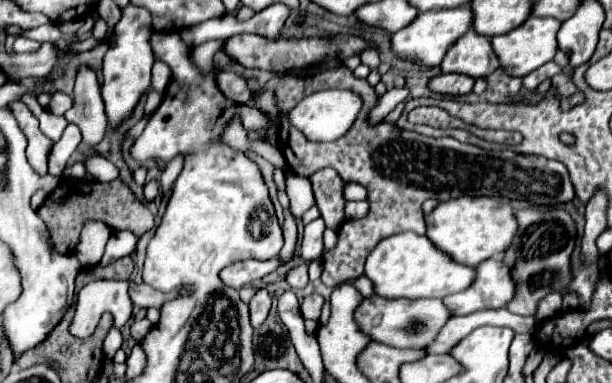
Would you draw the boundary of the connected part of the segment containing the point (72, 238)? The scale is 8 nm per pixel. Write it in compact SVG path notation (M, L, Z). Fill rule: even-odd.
M64 179L42 203L38 209L38 217L46 223L52 245L58 253L70 255L76 251L80 229L86 219L100 219L100 217L134 217L134 235L142 237L148 229L154 227L154 215L132 195L128 185L124 185L120 179L114 179L110 183L100 181L70 181Z

